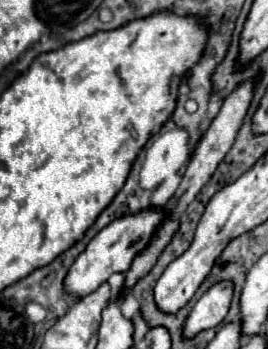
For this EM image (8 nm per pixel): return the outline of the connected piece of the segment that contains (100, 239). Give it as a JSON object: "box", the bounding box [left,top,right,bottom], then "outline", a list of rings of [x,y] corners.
{"box":[64,210,162,298],"outline":[[[142,210],[134,216],[122,216],[114,222],[110,222],[104,230],[100,230],[86,250],[76,258],[76,262],[70,266],[66,278],[64,278],[64,290],[68,296],[84,298],[90,292],[94,292],[102,282],[106,282],[112,272],[126,272],[130,268],[130,262],[134,256],[150,242],[150,236],[154,236],[154,228],[158,228],[162,218],[162,210]]]}

